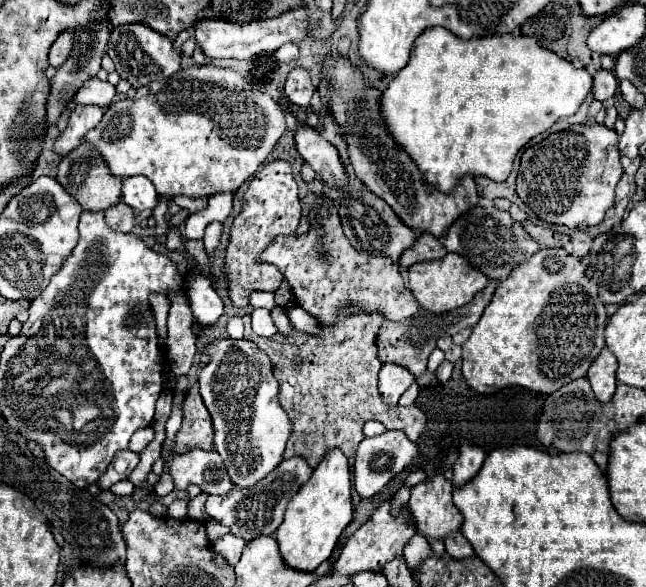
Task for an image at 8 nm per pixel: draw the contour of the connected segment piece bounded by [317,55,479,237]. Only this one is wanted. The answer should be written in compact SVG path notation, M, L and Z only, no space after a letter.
M331 55L327 57L327 65L323 65L321 69L321 81L317 83L317 93L323 103L323 111L331 113L331 117L339 125L341 135L347 143L351 165L355 169L355 175L363 181L363 185L371 193L387 201L391 209L413 231L417 231L419 227L421 231L427 231L435 237L443 237L451 221L455 221L461 213L479 203L477 185L473 177L467 175L459 179L459 185L453 189L453 193L441 193L439 189L427 185L421 179L419 167L389 135L389 129L379 111L379 95L383 95L387 83L389 79L379 75L379 85L373 87L369 79L365 79L365 75L361 73L359 65L353 65L351 59Z

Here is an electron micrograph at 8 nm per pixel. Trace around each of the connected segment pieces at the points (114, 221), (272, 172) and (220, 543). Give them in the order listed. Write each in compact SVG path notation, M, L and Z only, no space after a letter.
M119 201L117 205L113 205L113 207L109 207L109 209L105 211L105 221L107 221L107 225L109 225L111 229L115 229L115 231L121 231L121 233L133 231L133 227L135 227L133 219L135 219L133 209L131 209L129 205L125 205L123 201Z
M271 161L265 163L257 177L251 179L249 189L243 197L243 209L235 217L231 227L231 239L225 257L225 269L229 277L231 301L237 307L247 307L249 295L253 291L275 293L283 281L283 275L273 265L259 265L261 251L277 235L293 235L301 217L301 201L297 197L297 181L293 179L291 163Z
M227 535L225 539L217 539L213 541L213 551L221 553L225 557L227 563L237 563L239 557L241 557L241 551L245 547L245 541L241 537L235 537L235 535Z

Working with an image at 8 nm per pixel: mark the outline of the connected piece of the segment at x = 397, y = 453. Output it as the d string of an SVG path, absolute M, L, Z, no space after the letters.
M385 431L377 437L365 437L359 443L357 457L355 457L355 473L357 473L355 489L357 489L357 493L361 497L373 497L389 483L389 479L393 479L397 473L401 473L413 461L415 455L417 455L417 445L413 441L409 441L403 431Z

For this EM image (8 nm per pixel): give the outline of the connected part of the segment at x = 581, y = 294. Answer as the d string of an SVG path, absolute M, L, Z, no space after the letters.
M559 247L539 249L497 285L491 303L485 307L479 323L473 327L471 337L463 343L463 377L477 393L483 395L513 385L549 395L587 375L589 365L605 347L605 325L607 311L599 301L597 285L587 277L585 263Z

